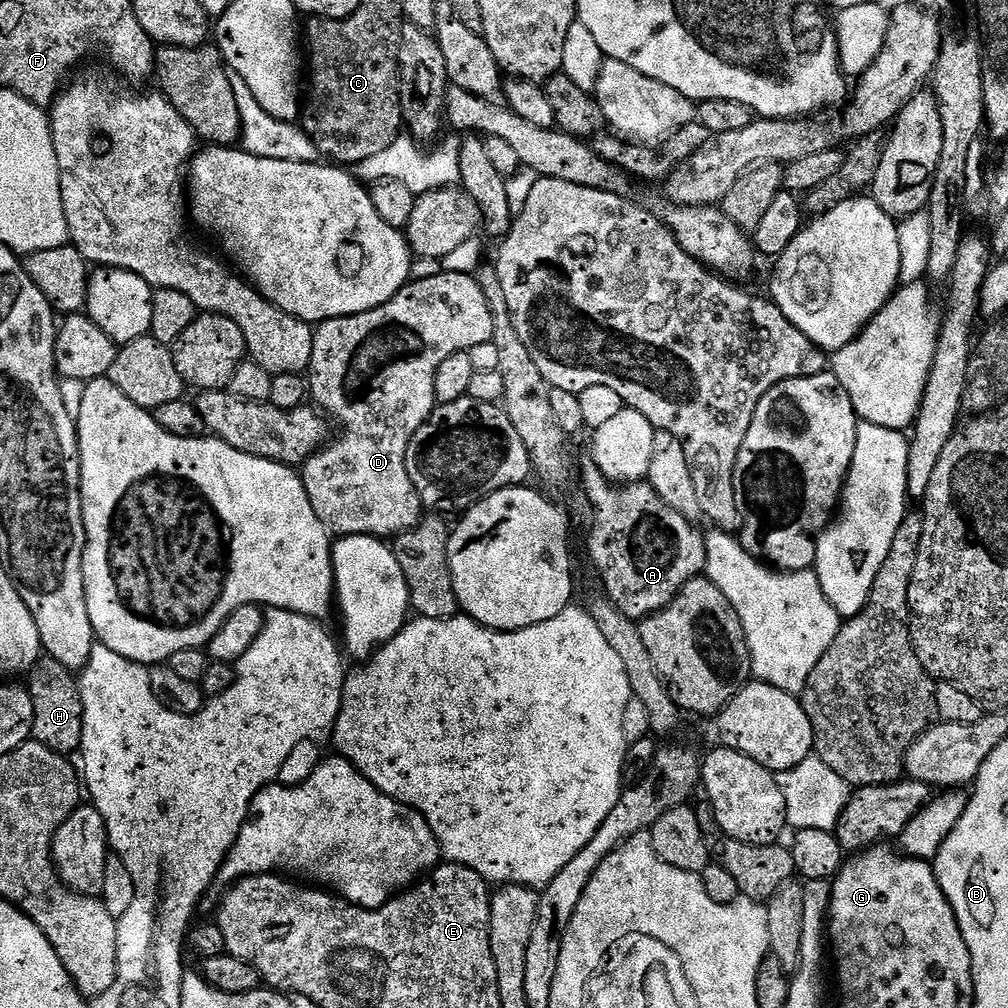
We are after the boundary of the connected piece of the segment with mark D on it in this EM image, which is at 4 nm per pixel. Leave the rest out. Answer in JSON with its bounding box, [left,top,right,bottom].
[302,271,495,538]

